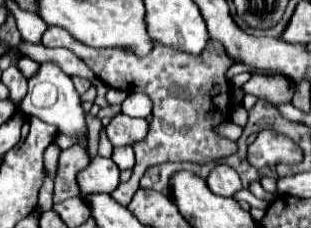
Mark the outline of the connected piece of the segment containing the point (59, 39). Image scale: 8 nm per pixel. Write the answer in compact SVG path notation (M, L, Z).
M49 27L43 35L45 47L65 47L73 51L85 65L95 73L99 81L107 87L121 89L127 93L145 93L153 101L153 121L149 123L149 135L135 143L135 167L127 183L121 183L111 197L123 207L129 205L135 191L139 189L139 179L151 165L161 165L167 161L211 161L221 159L237 151L237 145L225 137L213 133L213 125L229 119L231 109L231 85L225 79L225 71L233 65L225 49L217 41L209 41L205 51L197 57L155 45L155 49L145 59L137 59L133 53L123 49L93 49L77 39L73 39L61 27Z

